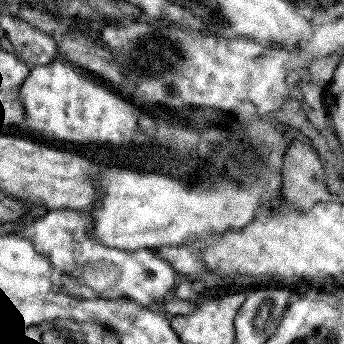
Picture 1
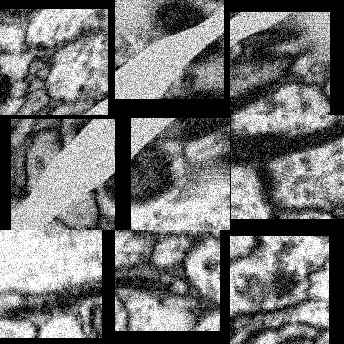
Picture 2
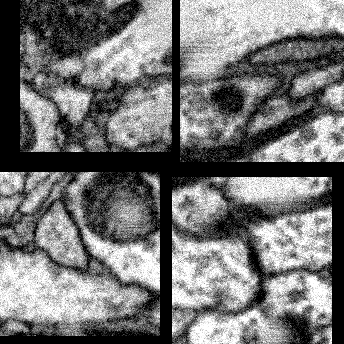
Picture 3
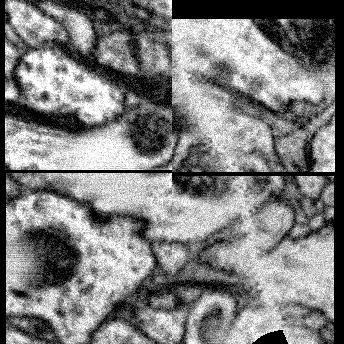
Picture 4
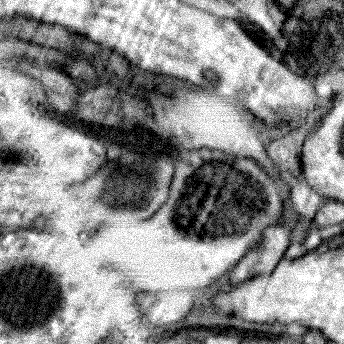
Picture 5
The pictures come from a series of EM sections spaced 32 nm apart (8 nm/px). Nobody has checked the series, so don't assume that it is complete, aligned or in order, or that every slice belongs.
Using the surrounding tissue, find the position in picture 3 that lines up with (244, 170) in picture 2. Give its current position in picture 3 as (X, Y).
(241, 239)

